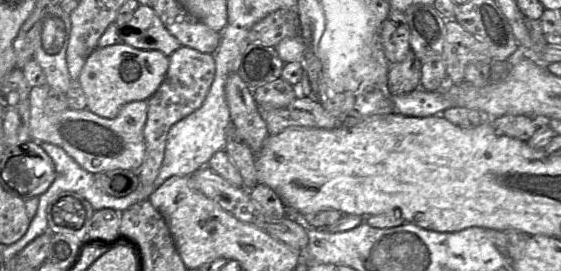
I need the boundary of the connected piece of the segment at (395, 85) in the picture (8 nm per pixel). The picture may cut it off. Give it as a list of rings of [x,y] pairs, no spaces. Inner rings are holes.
[[[410,50],[406,59],[390,65],[388,90],[393,96],[409,94],[420,88],[421,62]]]

